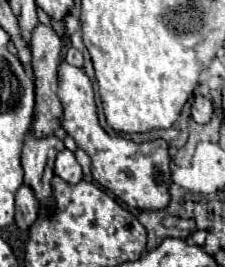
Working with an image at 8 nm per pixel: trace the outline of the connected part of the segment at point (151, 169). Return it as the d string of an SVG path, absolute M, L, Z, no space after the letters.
M63 62L59 66L59 90L57 96L63 104L63 128L69 136L75 138L77 146L87 152L91 158L91 174L93 180L99 182L105 190L121 198L129 208L139 210L163 210L171 202L169 188L173 184L173 172L171 172L171 156L169 156L169 144L163 138L155 138L149 142L133 142L123 136L111 136L107 134L99 120L97 120L97 108L93 100L93 84L87 78L83 68L71 66Z

